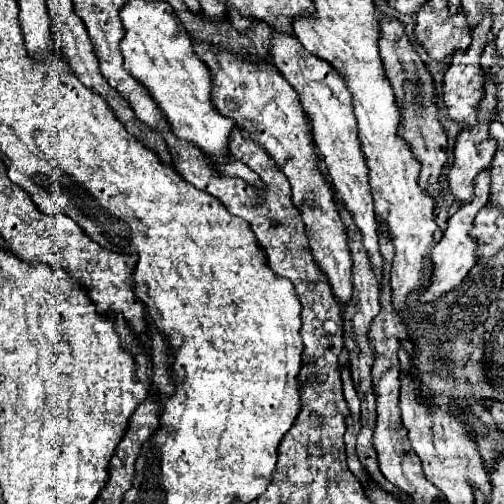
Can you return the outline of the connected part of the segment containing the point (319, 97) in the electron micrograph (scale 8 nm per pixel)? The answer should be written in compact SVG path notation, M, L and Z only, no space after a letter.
M274 33L272 37L272 57L270 61L276 65L276 69L286 77L286 81L294 87L302 101L302 109L306 109L306 115L310 119L314 143L320 151L322 161L328 167L328 175L332 179L332 185L338 191L338 197L344 201L346 209L350 209L354 223L362 231L362 243L368 249L370 261L374 265L378 281L382 281L382 255L378 253L378 233L376 233L376 213L374 213L374 201L370 197L370 187L366 181L366 163L358 145L358 125L354 121L354 109L350 101L350 93L346 89L346 81L342 81L340 73L330 69L326 61L306 53L302 49L302 43L298 37Z

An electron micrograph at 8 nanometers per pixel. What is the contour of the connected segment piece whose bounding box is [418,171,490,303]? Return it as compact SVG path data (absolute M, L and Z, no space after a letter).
M486 171L478 173L476 177L476 185L474 185L474 199L470 203L466 203L462 209L458 209L450 219L448 219L448 227L440 239L440 243L436 243L432 247L432 253L430 253L430 259L432 259L432 281L430 285L418 295L418 301L420 303L432 303L436 299L440 299L442 295L454 291L462 279L468 275L468 271L474 267L476 263L476 257L474 257L474 241L472 237L468 235L470 229L474 227L474 217L476 213L488 203L488 195L490 195L490 177Z

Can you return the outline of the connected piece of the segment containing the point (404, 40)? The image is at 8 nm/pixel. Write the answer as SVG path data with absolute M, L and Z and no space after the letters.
M384 17L380 21L382 27L382 37L380 37L380 55L384 61L384 69L386 69L386 77L394 87L394 95L396 95L396 103L402 115L400 127L398 127L398 135L402 139L408 141L414 157L418 157L418 161L422 163L422 171L420 171L420 185L426 193L430 193L430 197L440 199L442 191L440 191L440 173L446 165L448 159L448 141L446 141L446 133L442 129L442 123L438 121L438 109L436 109L436 91L434 91L434 83L432 77L428 73L428 69L424 67L424 63L420 61L418 53L414 51L414 45L410 43L408 35L404 33L404 27L400 21L396 19L388 19Z

